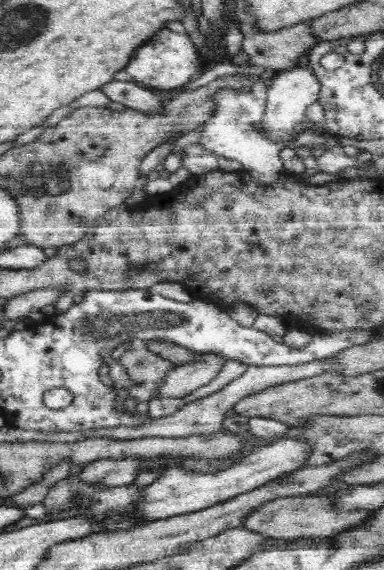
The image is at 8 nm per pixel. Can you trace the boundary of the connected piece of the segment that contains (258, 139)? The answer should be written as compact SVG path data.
M258 78L254 88L249 93L234 92L234 90L221 90L216 95L218 112L213 114L207 122L203 123L199 146L205 152L213 152L218 156L238 160L243 164L244 170L250 173L260 184L261 189L270 189L281 177L285 176L284 162L279 157L279 152L285 148L295 146L312 146L319 148L324 145L325 150L332 150L327 145L323 135L313 133L313 130L295 132L289 142L275 142L262 132L262 122L265 118L267 86Z

